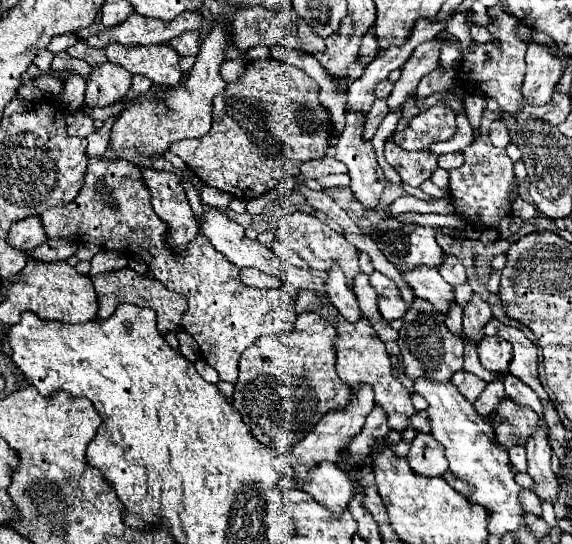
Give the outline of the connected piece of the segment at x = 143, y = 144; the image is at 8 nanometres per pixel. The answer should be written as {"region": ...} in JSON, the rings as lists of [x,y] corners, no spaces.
{"region":[[[217,20],[209,36],[201,42],[201,52],[187,76],[187,82],[163,94],[149,92],[137,98],[133,106],[123,110],[117,116],[111,130],[111,148],[113,150],[127,148],[131,152],[157,158],[163,156],[169,150],[169,146],[177,140],[205,136],[211,128],[211,108],[213,108],[211,100],[213,96],[217,96],[217,92],[223,92],[223,88],[227,86],[219,76],[219,66],[223,62],[223,52],[227,46],[229,46],[227,24]]]}

